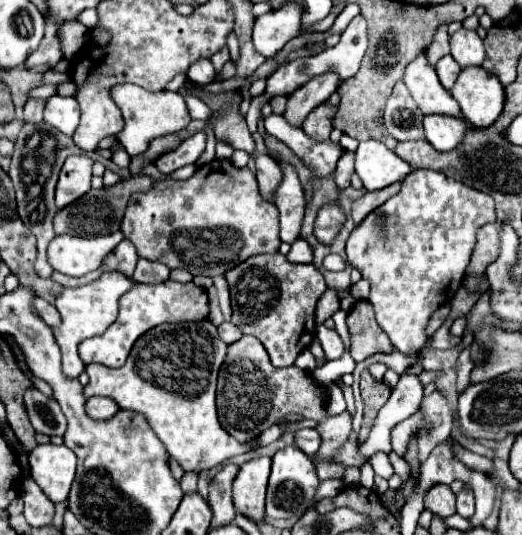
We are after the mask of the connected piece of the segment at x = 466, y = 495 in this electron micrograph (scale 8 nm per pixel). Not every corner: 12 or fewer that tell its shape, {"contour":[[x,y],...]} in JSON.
{"contour":[[473,488],[457,492],[457,514],[471,518],[475,512]]}

